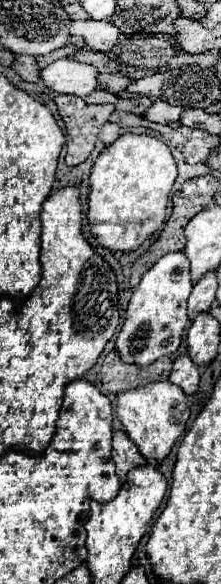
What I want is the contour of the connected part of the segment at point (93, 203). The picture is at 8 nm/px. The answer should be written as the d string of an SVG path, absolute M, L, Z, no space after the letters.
M124 133L96 159L90 173L88 225L98 245L110 253L136 251L166 219L168 193L176 179L176 161L170 147L154 135Z

